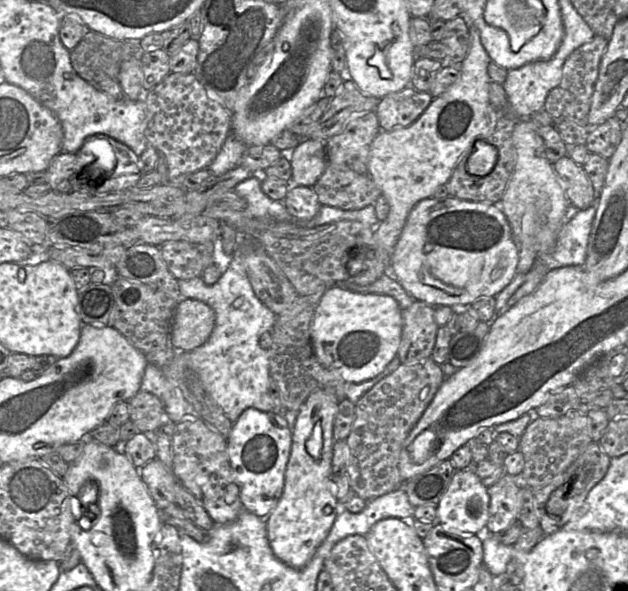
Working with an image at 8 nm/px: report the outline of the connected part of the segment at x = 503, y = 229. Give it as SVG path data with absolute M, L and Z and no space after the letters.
M448 196L443 199L429 197L419 201L410 211L402 233L396 246L391 253L391 275L401 284L405 291L414 299L425 302L433 307L446 306L471 306L475 301L484 297L495 297L498 295L517 274L519 262L519 250L513 237L510 224L500 207L494 203L482 203L479 201L468 201Z

